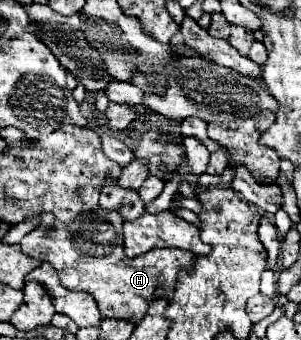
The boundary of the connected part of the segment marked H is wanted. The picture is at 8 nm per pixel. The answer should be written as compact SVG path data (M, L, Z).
M109 210L109 214L103 212L103 242L95 242L63 222L55 222L51 230L37 226L21 240L21 250L31 258L55 266L67 290L93 294L105 318L129 318L137 324L145 316L147 304L161 296L173 298L175 274L181 268L189 268L195 256L185 250L155 248L137 258L127 258L121 246L121 220L121 214L115 210Z

